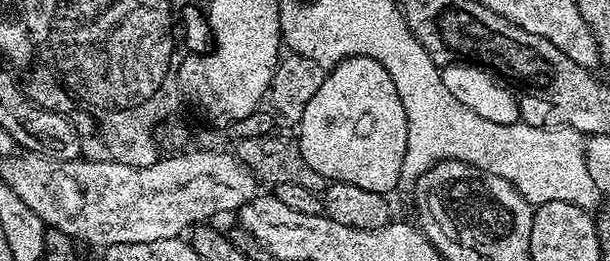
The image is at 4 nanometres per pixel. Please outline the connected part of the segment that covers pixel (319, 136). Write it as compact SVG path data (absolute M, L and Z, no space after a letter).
M355 56L354 58L346 58L341 64L335 65L325 75L322 86L318 88L318 94L314 94L314 98L310 98L310 102L306 102L306 110L298 122L298 128L300 128L298 139L302 150L302 158L306 158L306 162L310 162L312 169L319 176L324 177L325 181L349 184L350 186L362 186L362 190L374 190L385 194L391 193L391 188L395 184L399 185L401 183L402 162L406 158L406 150L408 149L406 110L402 110L402 98L398 98L398 86L394 86L394 78L390 78L390 74L386 74L386 70L374 58Z

